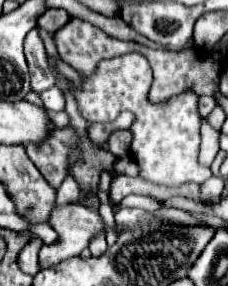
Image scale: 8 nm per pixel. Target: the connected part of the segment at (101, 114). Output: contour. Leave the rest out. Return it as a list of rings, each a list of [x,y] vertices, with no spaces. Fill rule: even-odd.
[[[129,52],[123,56],[115,56],[109,60],[101,60],[91,74],[79,74],[81,88],[75,86],[67,76],[57,70],[55,58],[49,58],[49,68],[57,78],[57,88],[61,92],[73,92],[77,100],[77,108],[81,116],[93,122],[113,122],[117,114],[129,110],[135,114],[135,122],[131,124],[131,154],[135,164],[139,166],[139,176],[159,184],[159,186],[181,186],[185,182],[203,184],[209,180],[211,168],[199,164],[199,146],[201,146],[201,114],[197,110],[199,96],[193,90],[185,90],[165,102],[151,102],[149,88],[153,82],[153,72],[149,60],[139,52]]]

